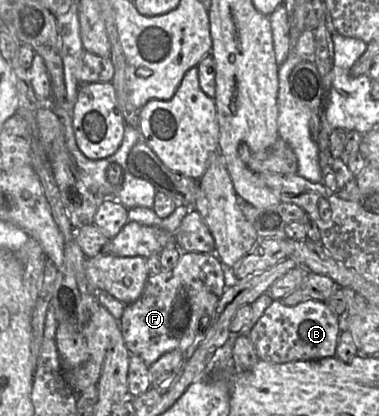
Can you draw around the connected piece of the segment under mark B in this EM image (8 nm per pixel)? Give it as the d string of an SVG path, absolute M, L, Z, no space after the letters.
M273 300L249 331L249 338L260 360L287 363L335 357L340 333L339 315L333 313L324 301L307 300L288 306Z

